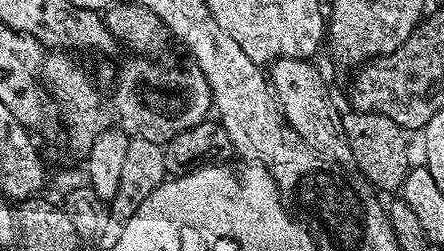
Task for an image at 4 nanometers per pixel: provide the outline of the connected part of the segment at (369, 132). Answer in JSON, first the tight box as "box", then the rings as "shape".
{"box":[343,110,412,191],"shape":[[[359,110],[343,113],[344,136],[348,136],[348,144],[352,148],[354,166],[357,173],[365,178],[375,191],[401,191],[404,180],[412,168],[410,162],[410,142],[407,131],[400,124],[388,120],[388,116],[365,114]]]}

